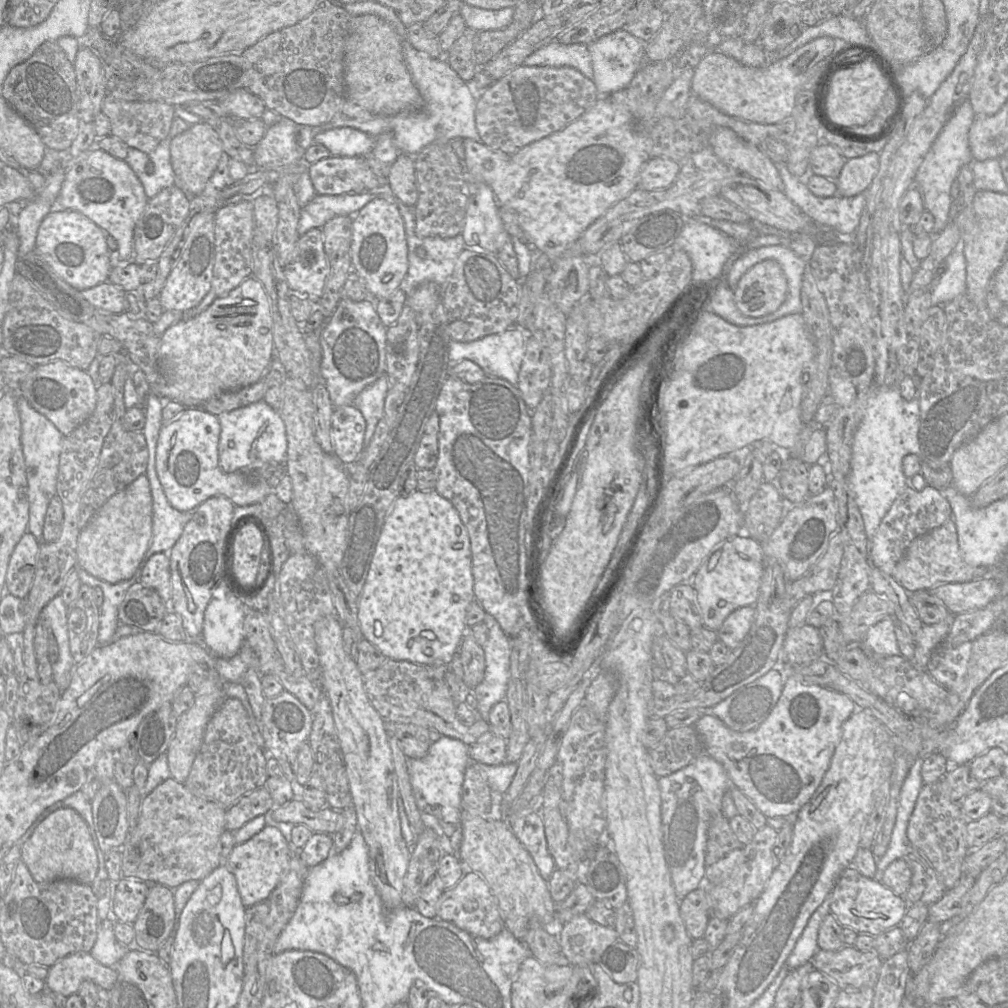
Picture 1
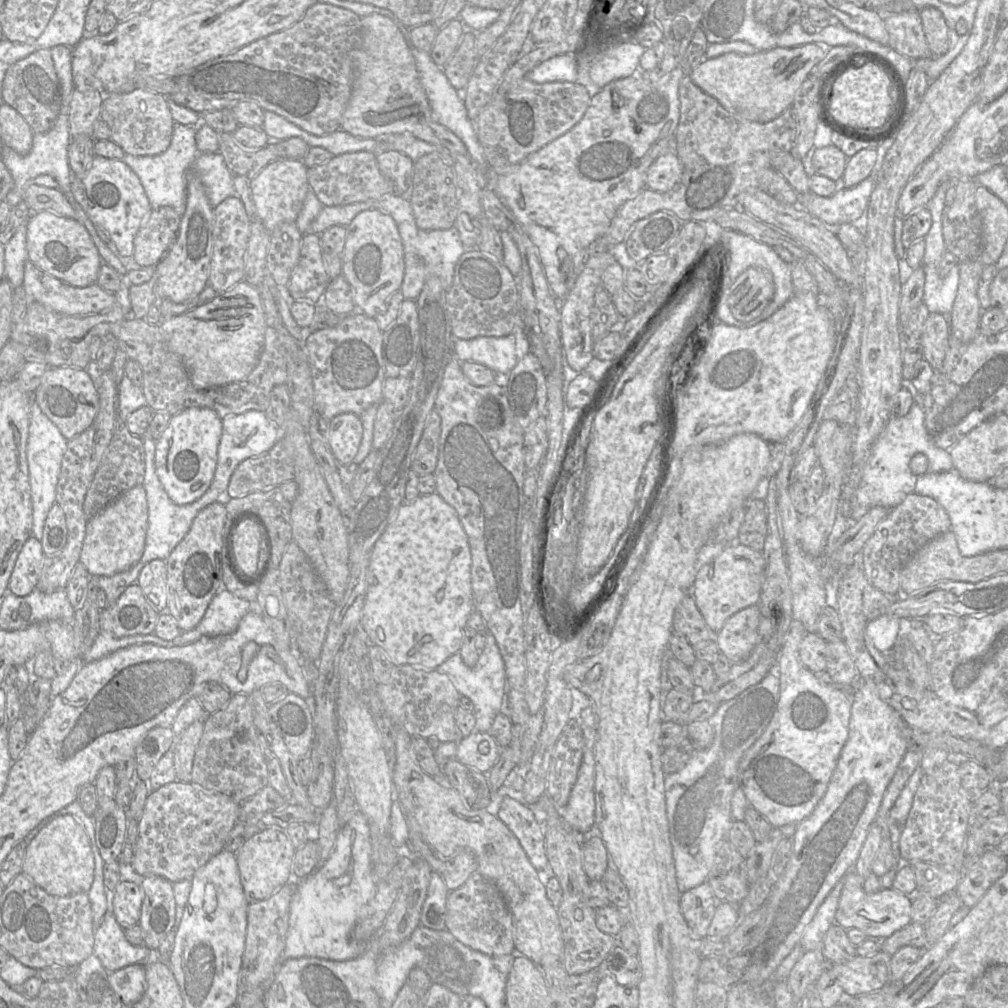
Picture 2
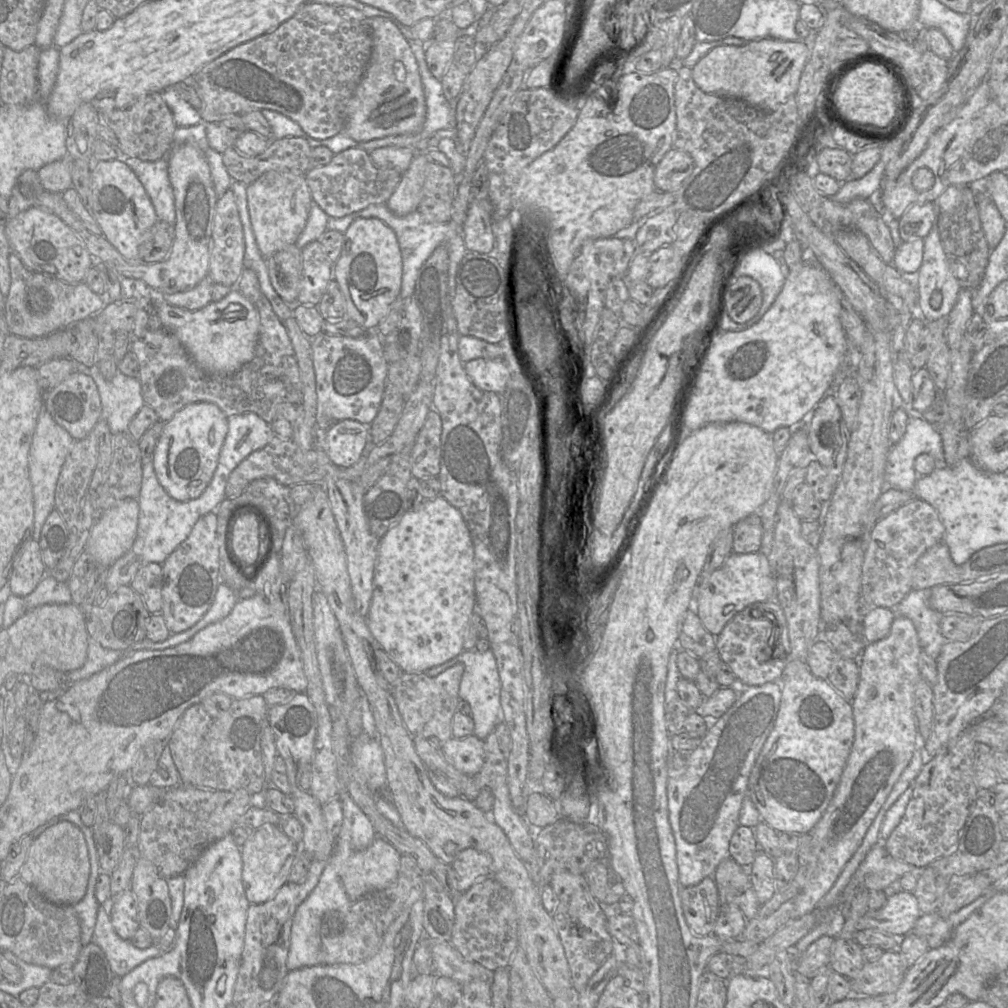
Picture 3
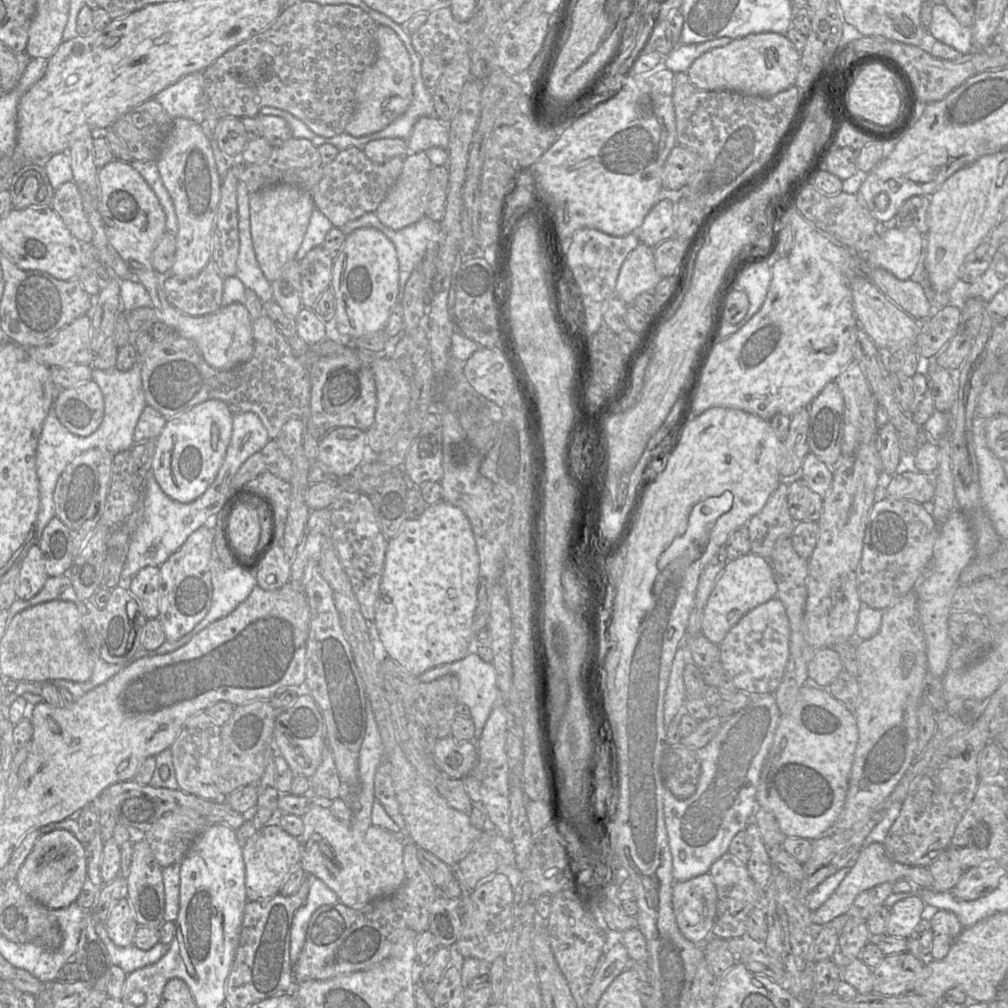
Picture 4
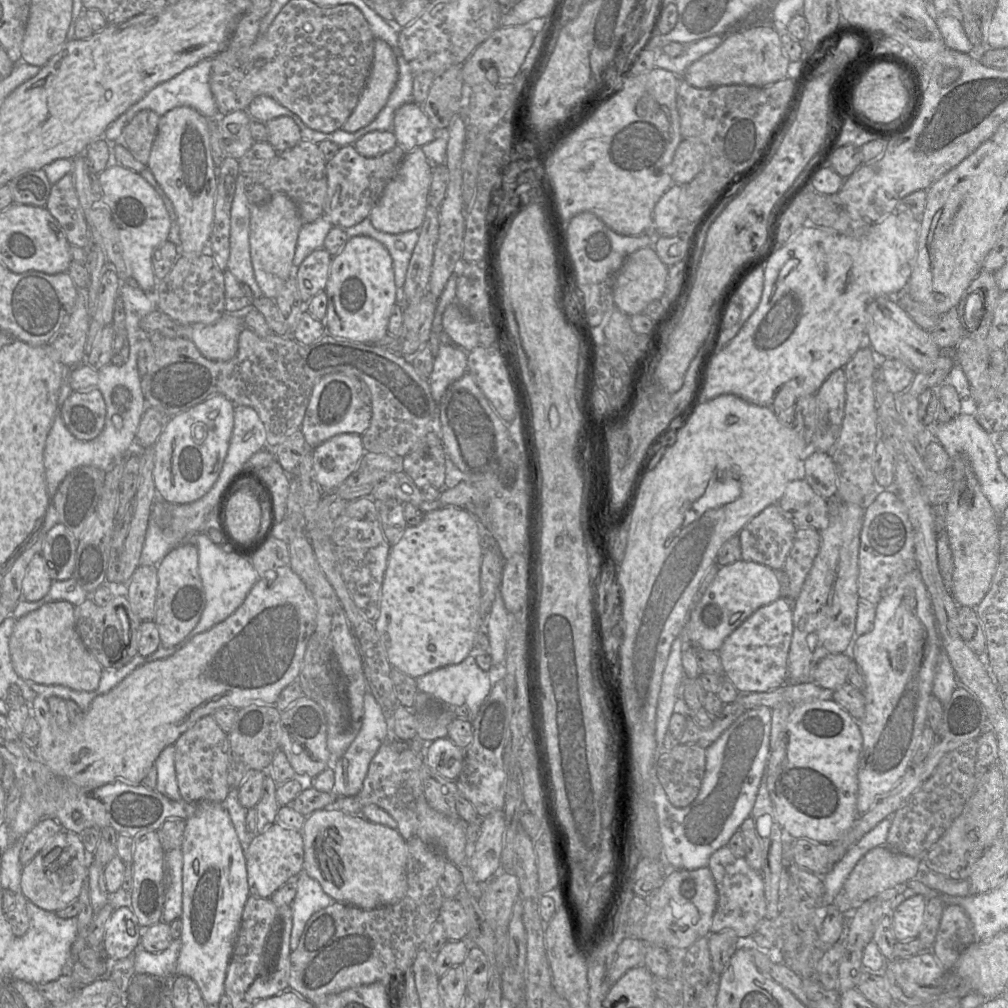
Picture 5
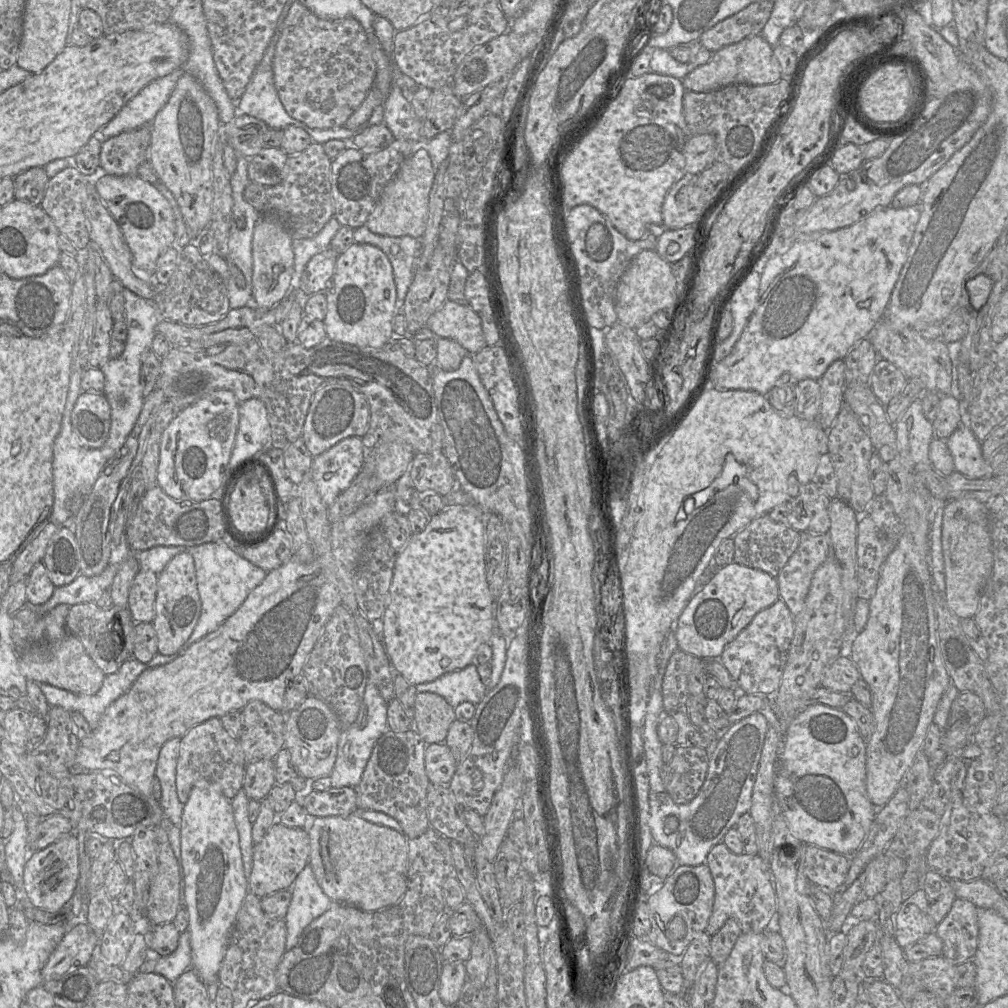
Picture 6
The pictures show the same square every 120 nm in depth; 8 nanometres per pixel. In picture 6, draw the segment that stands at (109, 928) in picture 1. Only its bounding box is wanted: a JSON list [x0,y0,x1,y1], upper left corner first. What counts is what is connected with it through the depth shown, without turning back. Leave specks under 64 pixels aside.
[139,933,192,983]

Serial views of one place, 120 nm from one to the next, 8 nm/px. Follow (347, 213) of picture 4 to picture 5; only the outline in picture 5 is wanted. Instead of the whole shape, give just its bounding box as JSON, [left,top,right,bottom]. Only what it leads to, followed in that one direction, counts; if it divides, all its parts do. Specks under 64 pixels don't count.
[324,144,406,229]

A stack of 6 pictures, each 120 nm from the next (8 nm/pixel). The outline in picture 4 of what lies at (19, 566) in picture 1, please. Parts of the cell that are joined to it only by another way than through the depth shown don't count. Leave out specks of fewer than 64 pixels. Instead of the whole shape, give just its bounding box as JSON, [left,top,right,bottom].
[16,544,49,600]

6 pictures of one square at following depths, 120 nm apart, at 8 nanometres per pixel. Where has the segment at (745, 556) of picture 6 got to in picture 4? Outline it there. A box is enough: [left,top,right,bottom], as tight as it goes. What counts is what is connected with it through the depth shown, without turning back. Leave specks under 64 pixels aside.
[748,482,796,559]

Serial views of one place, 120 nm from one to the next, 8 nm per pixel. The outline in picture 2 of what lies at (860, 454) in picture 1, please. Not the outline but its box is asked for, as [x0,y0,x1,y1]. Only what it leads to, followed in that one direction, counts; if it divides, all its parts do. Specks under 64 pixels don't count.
[851,402,954,519]

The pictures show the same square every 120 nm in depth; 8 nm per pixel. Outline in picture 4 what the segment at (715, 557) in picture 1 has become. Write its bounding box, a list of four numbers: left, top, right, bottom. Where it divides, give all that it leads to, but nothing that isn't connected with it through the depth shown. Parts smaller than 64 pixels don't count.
[702,553,777,645]

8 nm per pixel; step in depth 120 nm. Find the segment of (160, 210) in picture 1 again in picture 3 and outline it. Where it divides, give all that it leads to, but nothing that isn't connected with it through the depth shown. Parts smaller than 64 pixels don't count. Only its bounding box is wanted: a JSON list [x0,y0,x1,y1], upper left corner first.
[139,220,175,264]

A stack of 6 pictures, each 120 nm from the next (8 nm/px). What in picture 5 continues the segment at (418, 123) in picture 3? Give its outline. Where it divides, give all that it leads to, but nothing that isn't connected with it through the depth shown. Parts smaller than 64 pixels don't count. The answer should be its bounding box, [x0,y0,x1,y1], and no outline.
[342,39,398,133]

